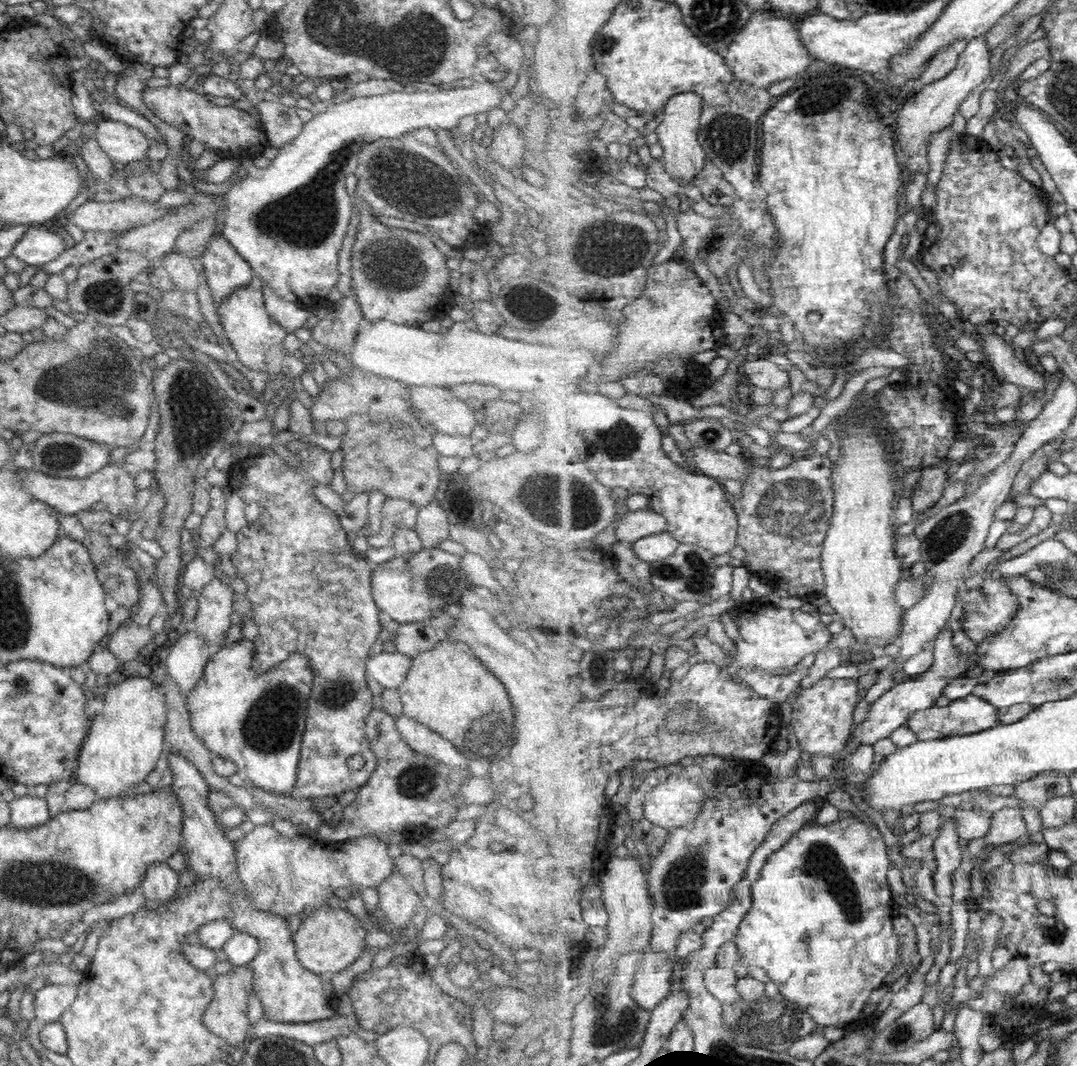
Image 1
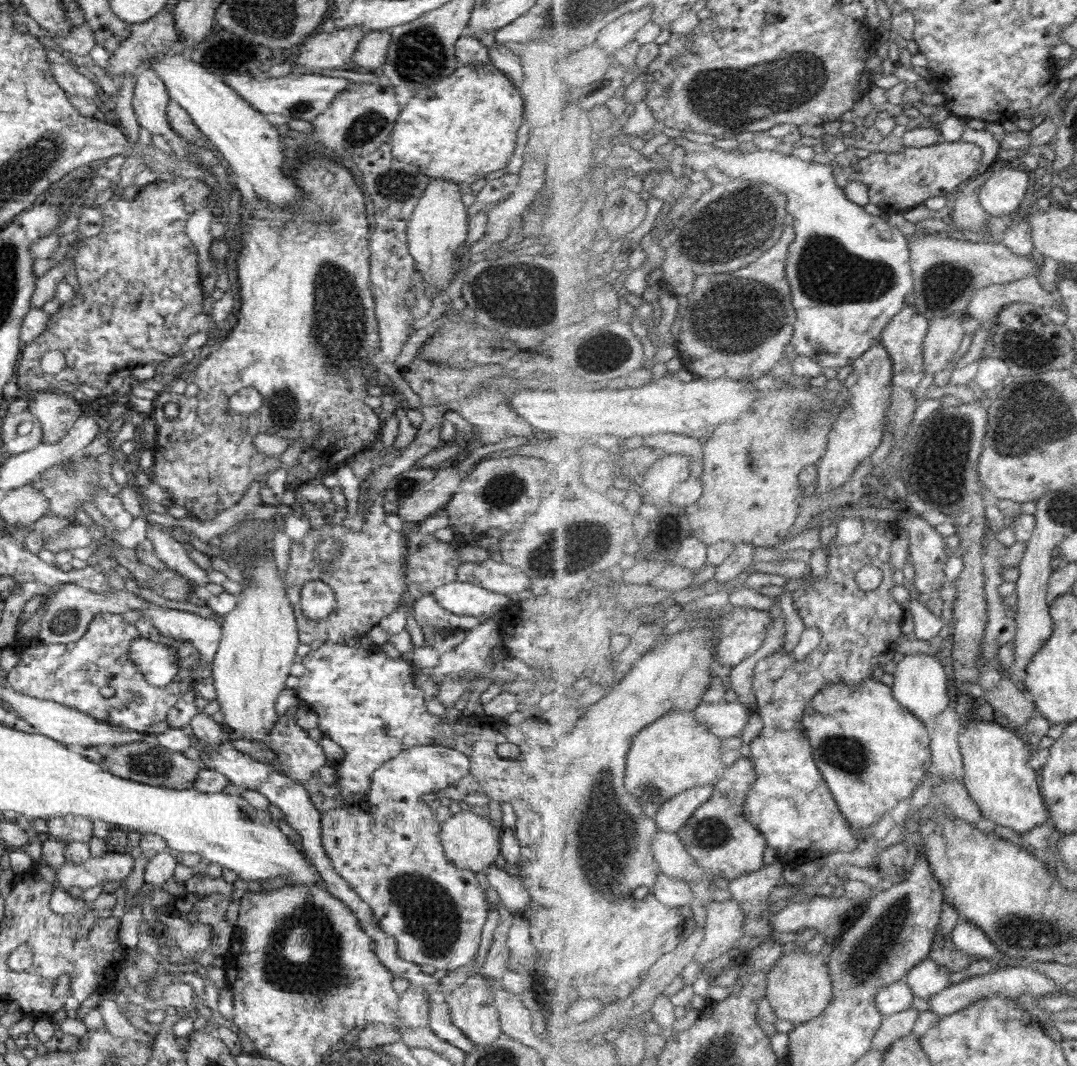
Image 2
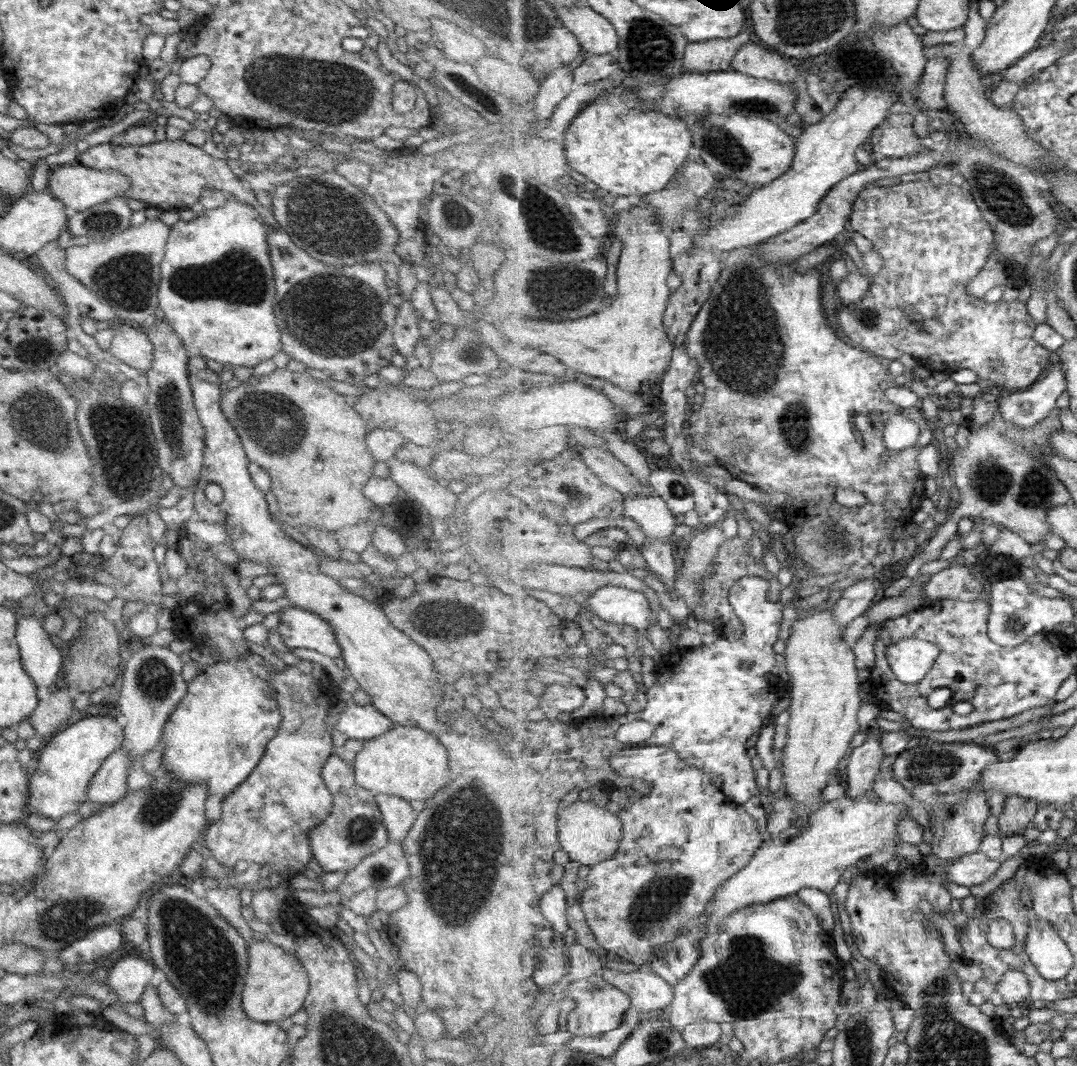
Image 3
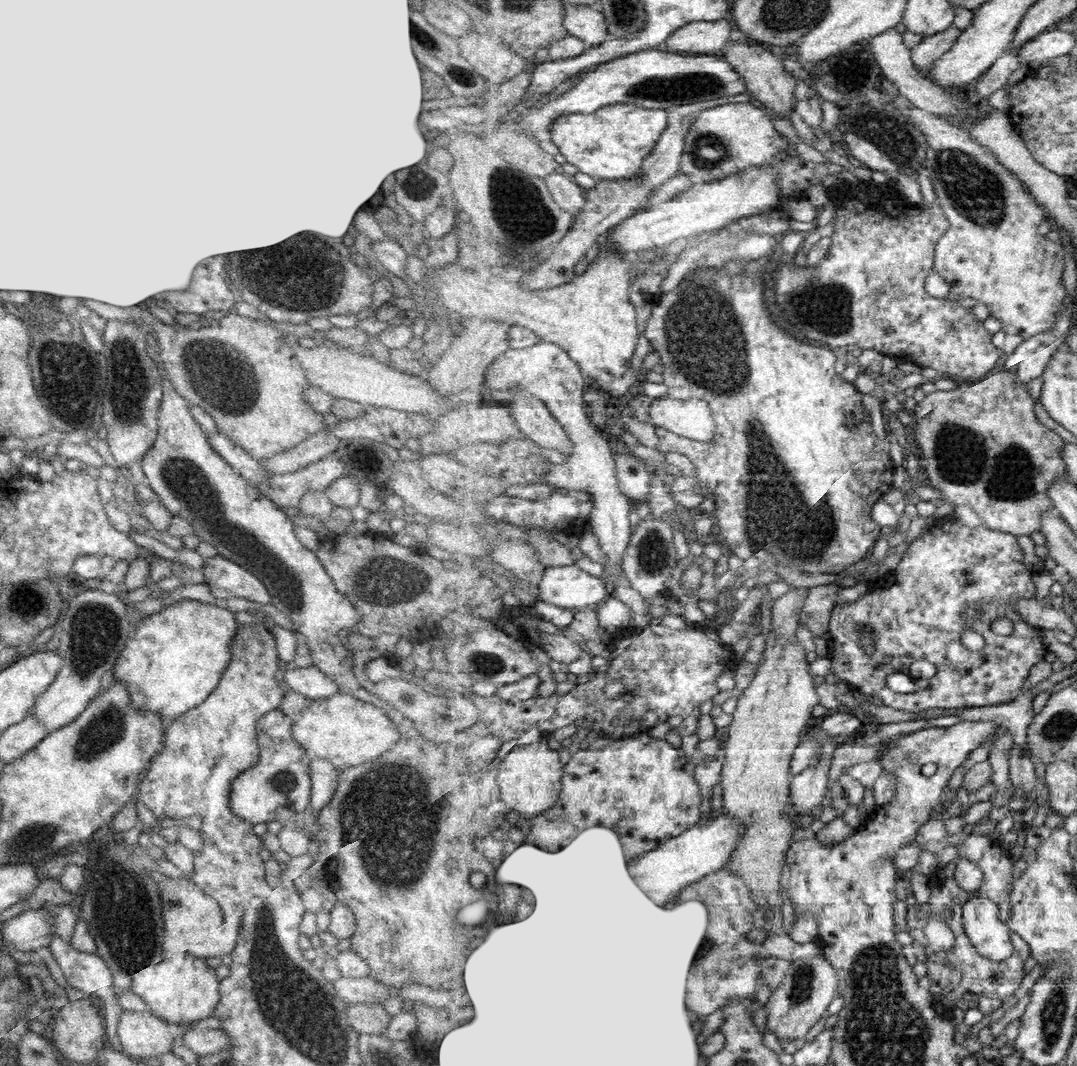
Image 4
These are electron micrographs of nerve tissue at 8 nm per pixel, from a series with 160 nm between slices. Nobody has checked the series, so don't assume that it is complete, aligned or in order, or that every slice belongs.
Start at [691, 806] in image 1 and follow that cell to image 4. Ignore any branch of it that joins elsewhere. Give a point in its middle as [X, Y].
[531, 777]

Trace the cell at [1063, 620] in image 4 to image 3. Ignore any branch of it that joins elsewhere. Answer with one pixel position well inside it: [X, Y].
[1018, 613]

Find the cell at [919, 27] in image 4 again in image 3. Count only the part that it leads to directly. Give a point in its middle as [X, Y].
[945, 8]

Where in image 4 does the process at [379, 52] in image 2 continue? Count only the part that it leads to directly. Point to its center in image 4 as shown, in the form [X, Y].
[709, 38]

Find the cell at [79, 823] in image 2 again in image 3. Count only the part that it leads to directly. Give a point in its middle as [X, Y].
[1019, 814]

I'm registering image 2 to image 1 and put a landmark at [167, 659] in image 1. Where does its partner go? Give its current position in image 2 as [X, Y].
[956, 710]

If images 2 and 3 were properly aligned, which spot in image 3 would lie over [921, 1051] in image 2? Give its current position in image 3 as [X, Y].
[155, 1051]

